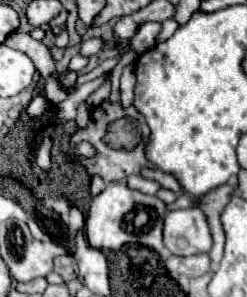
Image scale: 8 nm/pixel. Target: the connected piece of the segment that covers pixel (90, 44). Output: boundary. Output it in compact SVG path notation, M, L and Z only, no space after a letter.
M86 39L86 41L82 41L80 53L82 53L84 57L92 57L92 55L96 55L98 51L102 51L104 45L108 45L104 39Z

